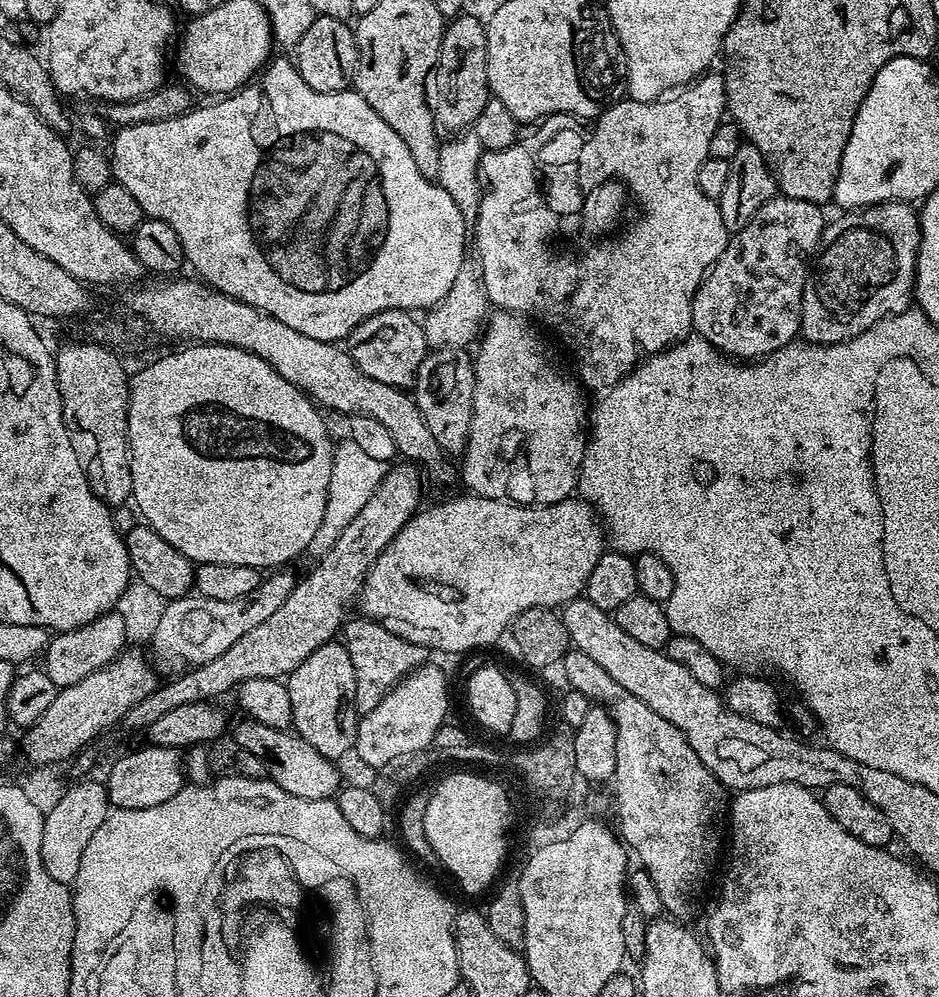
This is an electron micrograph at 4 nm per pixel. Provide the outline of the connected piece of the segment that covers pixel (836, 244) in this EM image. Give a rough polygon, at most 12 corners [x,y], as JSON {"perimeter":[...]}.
{"perimeter":[[892,200],[820,239],[799,335],[841,344],[909,311],[920,217]]}

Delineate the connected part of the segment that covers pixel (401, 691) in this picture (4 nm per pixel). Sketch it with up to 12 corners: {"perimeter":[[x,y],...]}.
{"perimeter":[[425,662],[356,726],[372,770],[432,746],[448,680]]}

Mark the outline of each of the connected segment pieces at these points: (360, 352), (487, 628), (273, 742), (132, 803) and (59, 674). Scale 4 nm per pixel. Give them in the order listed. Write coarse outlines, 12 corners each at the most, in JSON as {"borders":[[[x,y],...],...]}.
{"borders":[[[400,308],[346,337],[362,373],[407,389],[430,351],[423,323]],[[583,498],[421,507],[358,597],[472,654],[583,593]],[[241,719],[236,748],[294,798],[330,800],[340,772],[295,731]],[[160,745],[120,756],[108,772],[113,809],[146,810],[186,786],[181,753]],[[119,614],[57,632],[42,671],[57,689],[102,670],[129,643]]]}

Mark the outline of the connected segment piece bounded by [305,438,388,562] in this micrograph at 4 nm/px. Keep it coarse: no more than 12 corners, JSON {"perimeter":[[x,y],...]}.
{"perimeter":[[347,438],[333,449],[317,562],[368,503],[388,469]]}

